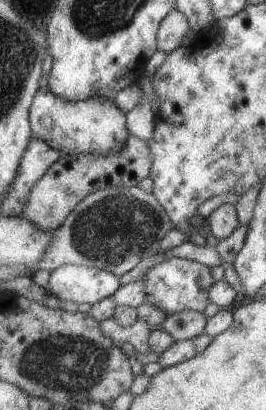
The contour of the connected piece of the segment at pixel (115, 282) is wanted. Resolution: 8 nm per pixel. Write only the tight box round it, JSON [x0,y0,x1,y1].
[44,265,119,304]

